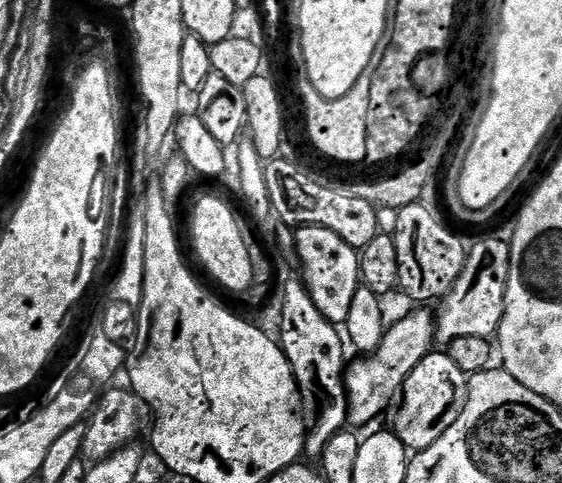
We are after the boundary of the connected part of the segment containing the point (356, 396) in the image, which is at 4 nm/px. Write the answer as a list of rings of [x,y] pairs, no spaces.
[[[412,312],[385,331],[384,340],[375,352],[356,358],[360,360],[353,359],[344,374],[348,396],[347,423],[352,426],[372,424],[388,407],[391,409],[404,395],[404,383],[406,378],[410,378],[410,370],[414,370],[414,366],[418,366],[418,362],[433,351],[435,340],[436,321],[433,313]]]

